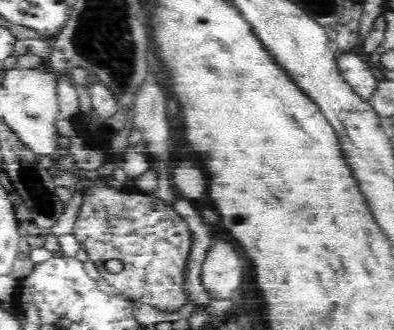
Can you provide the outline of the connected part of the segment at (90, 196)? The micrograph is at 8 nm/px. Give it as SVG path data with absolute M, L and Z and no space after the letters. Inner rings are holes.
M60 169L65 171L56 172L53 175L53 183L55 186L63 186L70 190L83 191L83 204L79 208L79 214L76 218L74 224L74 235L75 238L81 243L82 248L88 253L88 258L91 259L98 268L100 273L102 284L105 287L108 287L115 292L123 293L131 301L139 301L140 303L146 303L147 305L152 305L156 309L164 310L168 313L171 313L174 310L179 309L183 304L188 303L187 296L185 295L182 282L183 282L183 270L185 270L185 262L187 262L187 254L189 254L189 248L191 248L191 233L187 228L187 223L183 221L180 214L177 214L177 211L168 205L162 199L153 197L153 195L143 194L138 191L124 191L115 185L107 185L102 181L96 182L86 182L84 180L79 180L77 176L73 176L73 172L70 169ZM109 260L119 260L123 264L123 269L121 272L108 272L104 264L107 264Z

